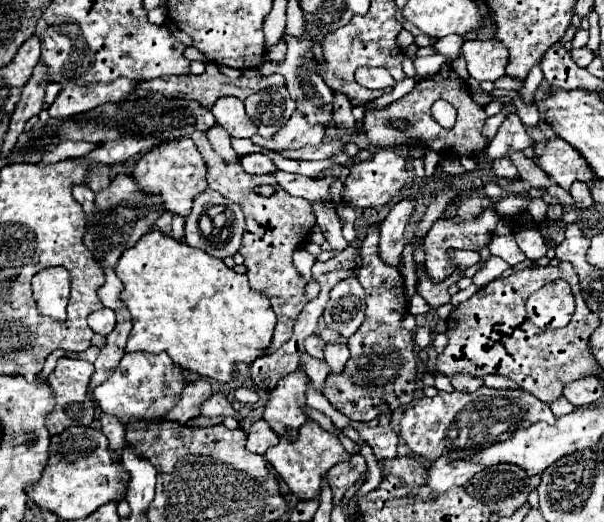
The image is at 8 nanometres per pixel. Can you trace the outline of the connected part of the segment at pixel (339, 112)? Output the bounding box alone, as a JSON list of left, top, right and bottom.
[334,93,354,133]

